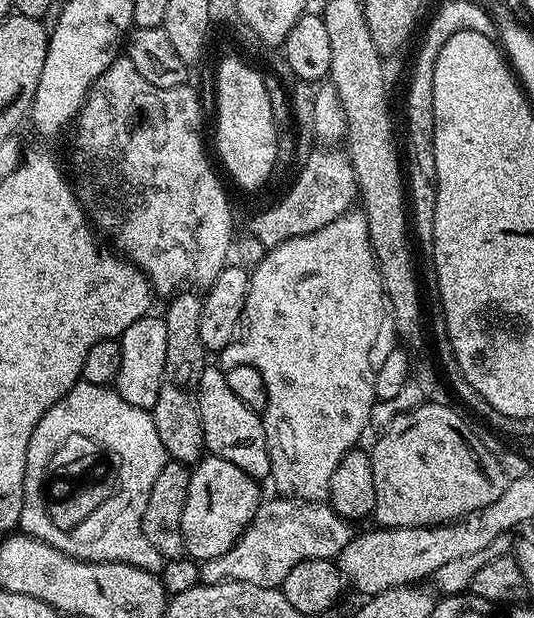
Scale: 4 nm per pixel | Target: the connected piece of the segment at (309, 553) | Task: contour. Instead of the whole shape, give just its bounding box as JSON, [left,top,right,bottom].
[199,496,353,589]

